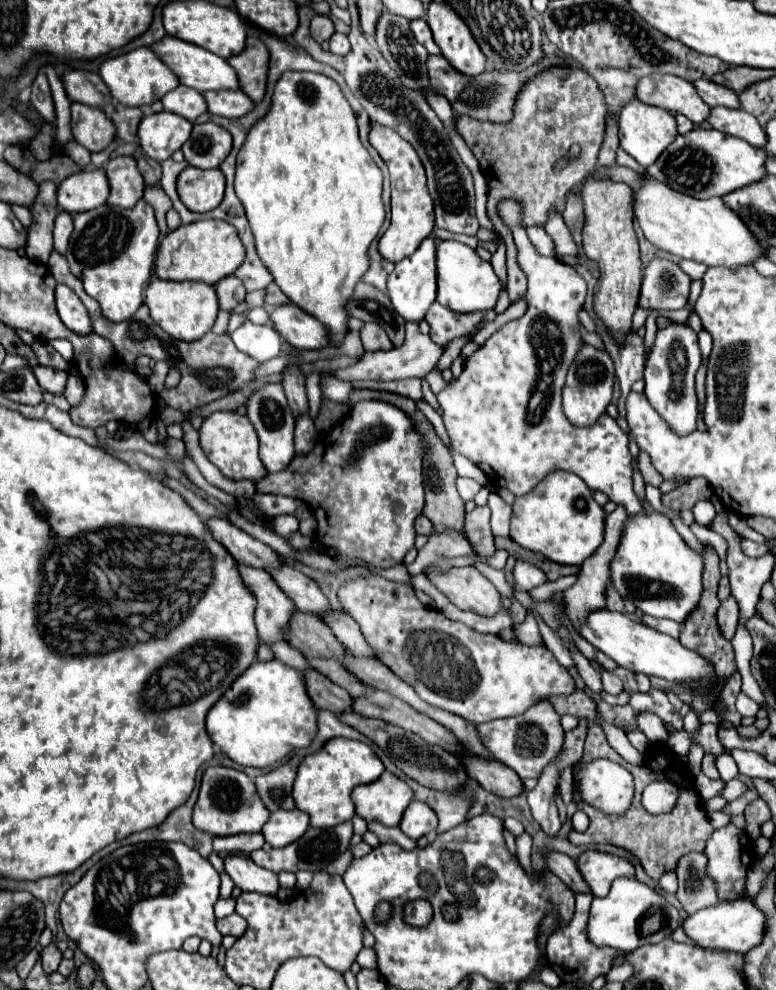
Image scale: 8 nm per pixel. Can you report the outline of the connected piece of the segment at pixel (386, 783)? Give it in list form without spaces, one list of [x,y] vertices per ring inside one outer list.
[[[388,770],[370,784],[356,786],[352,790],[356,814],[366,822],[380,822],[384,826],[398,826],[406,806],[412,802],[412,790],[408,784]]]

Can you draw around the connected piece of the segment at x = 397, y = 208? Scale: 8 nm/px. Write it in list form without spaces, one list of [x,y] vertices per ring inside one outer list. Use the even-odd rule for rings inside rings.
[[[372,124],[370,128],[370,144],[376,148],[380,158],[386,162],[390,170],[390,186],[392,186],[392,218],[390,228],[378,240],[378,252],[388,262],[400,262],[416,252],[424,238],[428,238],[434,230],[434,210],[432,198],[428,196],[426,188],[426,174],[420,158],[416,156],[414,148],[400,138],[392,128],[382,124]]]

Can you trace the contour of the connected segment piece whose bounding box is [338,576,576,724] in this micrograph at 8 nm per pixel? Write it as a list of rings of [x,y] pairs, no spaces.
[[[368,576],[346,582],[338,594],[344,608],[360,624],[368,644],[378,650],[382,664],[392,668],[392,672],[396,672],[396,676],[400,676],[404,682],[412,684],[424,702],[462,716],[474,724],[518,716],[538,700],[562,694],[570,696],[576,692],[574,678],[564,666],[560,666],[546,646],[532,648],[520,642],[506,642],[500,636],[480,634],[462,622],[452,622],[440,610],[426,608],[408,584],[398,584],[382,576]]]

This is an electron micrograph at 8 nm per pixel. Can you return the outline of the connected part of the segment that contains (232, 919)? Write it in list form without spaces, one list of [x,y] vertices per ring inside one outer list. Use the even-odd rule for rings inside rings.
[[[232,914],[232,916],[226,916],[226,918],[222,918],[222,920],[218,920],[218,930],[222,932],[222,936],[226,936],[226,934],[232,934],[232,936],[236,936],[236,938],[240,938],[240,936],[244,936],[244,932],[246,932],[246,928],[248,928],[248,924],[246,924],[246,920],[240,916],[240,914]]]

